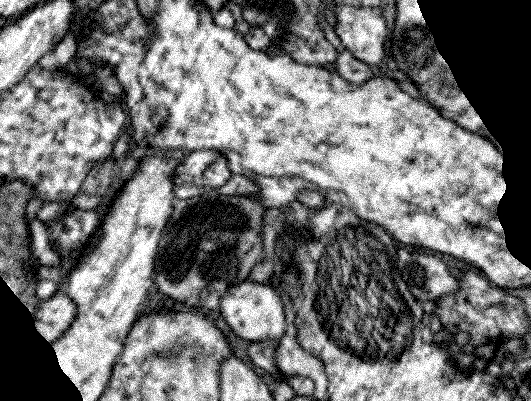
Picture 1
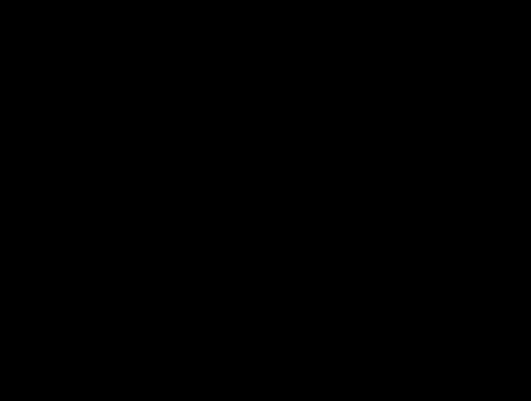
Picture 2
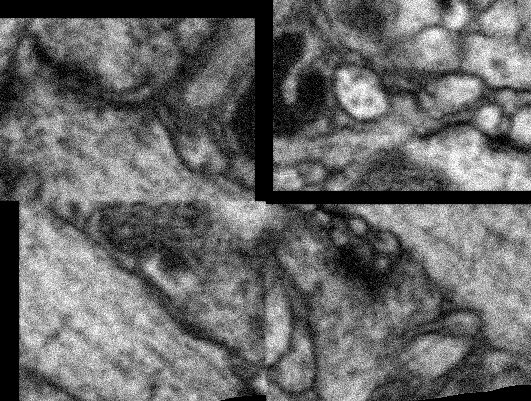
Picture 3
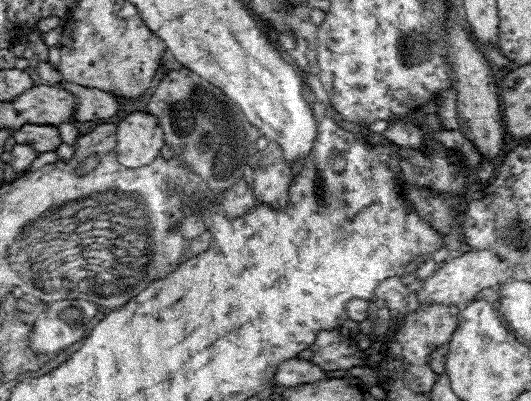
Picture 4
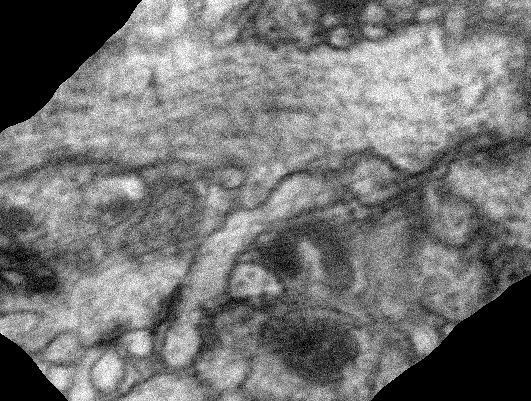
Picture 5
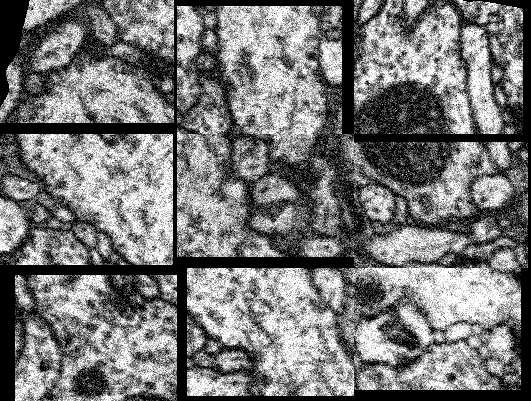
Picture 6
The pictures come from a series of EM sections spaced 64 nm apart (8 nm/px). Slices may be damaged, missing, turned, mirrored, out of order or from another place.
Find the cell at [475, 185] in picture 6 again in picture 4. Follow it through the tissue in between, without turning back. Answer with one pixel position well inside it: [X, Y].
[94, 104]

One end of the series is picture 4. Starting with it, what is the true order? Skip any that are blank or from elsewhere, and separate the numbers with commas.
4, 1, 3, 5, 6

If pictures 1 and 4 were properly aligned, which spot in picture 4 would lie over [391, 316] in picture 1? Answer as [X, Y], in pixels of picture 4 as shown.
[54, 264]

